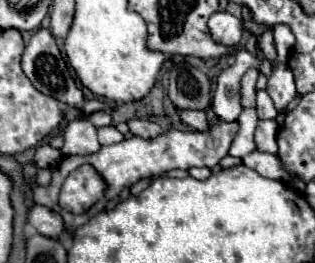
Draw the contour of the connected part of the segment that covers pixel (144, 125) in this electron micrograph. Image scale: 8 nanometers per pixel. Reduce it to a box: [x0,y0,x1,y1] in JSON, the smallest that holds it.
[127,119,163,139]

